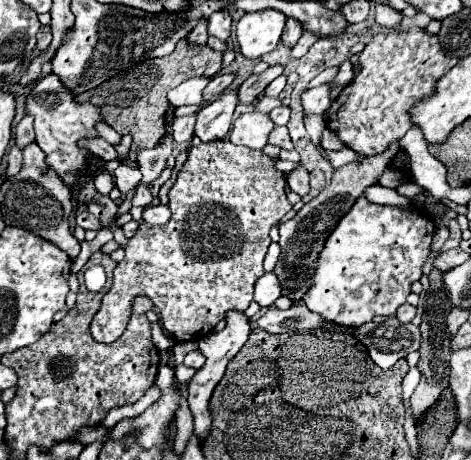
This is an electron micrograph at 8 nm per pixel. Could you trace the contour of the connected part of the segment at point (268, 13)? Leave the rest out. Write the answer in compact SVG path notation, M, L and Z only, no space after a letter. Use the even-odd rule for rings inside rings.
M259 10L243 14L237 22L237 42L245 58L261 58L271 52L283 32L287 16L277 10Z

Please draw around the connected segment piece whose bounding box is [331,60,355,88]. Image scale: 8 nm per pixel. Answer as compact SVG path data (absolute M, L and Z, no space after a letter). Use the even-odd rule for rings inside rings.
M347 60L347 62L343 62L343 64L339 66L339 72L337 72L337 76L333 78L331 88L339 88L339 86L349 84L349 82L353 80L353 76L355 76L355 72L353 72L353 64Z

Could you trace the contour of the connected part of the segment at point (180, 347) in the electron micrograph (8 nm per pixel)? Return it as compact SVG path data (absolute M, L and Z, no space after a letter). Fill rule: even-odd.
M177 342L173 346L173 358L175 358L175 364L181 364L185 354L191 352L191 350L197 350L197 342Z

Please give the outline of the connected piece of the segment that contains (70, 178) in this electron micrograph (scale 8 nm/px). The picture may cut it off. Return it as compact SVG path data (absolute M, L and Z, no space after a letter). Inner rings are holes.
M49 74L43 80L39 80L39 84L35 84L31 94L27 96L27 112L35 118L33 122L37 134L35 140L39 148L45 152L47 168L55 170L55 174L61 178L63 184L73 186L81 168L87 164L87 158L91 156L89 150L79 146L79 140L99 136L95 126L99 122L105 122L101 110L91 102L83 102L83 104L75 102L73 94L63 86L63 82L53 74Z

